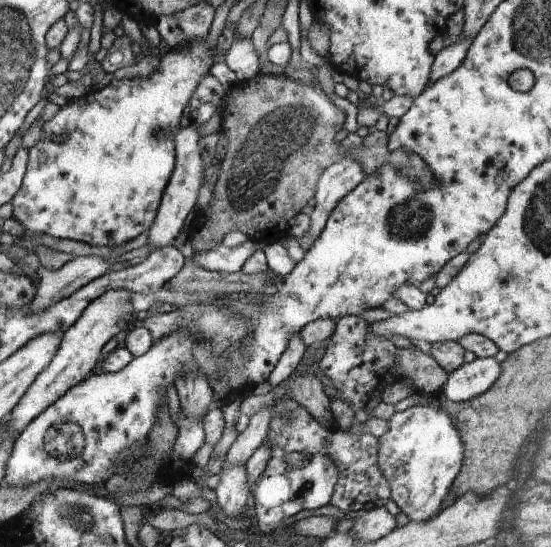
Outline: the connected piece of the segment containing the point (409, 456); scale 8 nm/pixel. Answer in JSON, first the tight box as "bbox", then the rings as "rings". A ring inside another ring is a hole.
{"bbox":[380,401,465,521],"rings":[[[431,401],[428,406],[414,405],[388,420],[389,430],[380,437],[380,467],[388,478],[392,488],[392,500],[411,521],[428,521],[443,512],[443,500],[451,492],[457,480],[465,458],[462,435],[458,431],[452,416],[442,406]]]}

